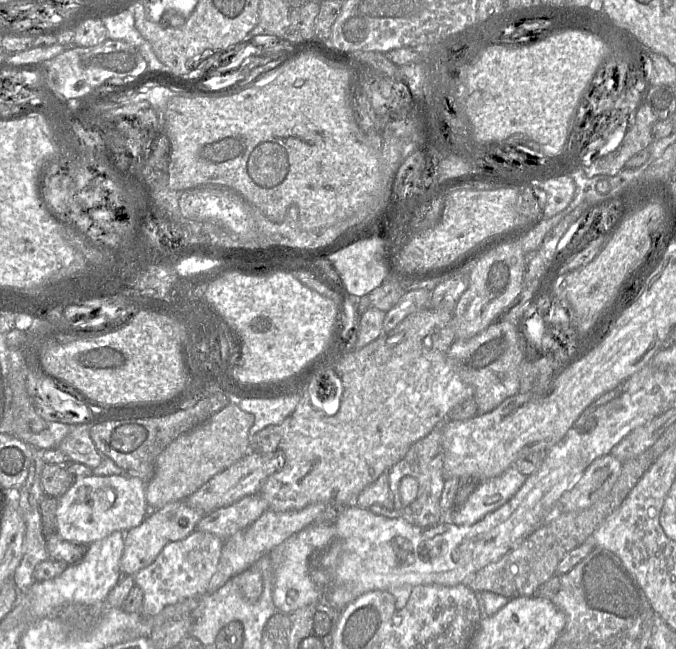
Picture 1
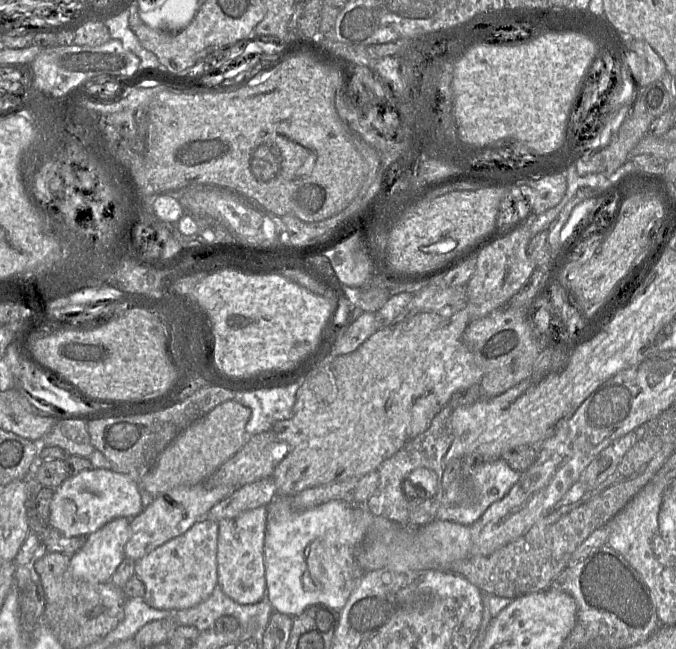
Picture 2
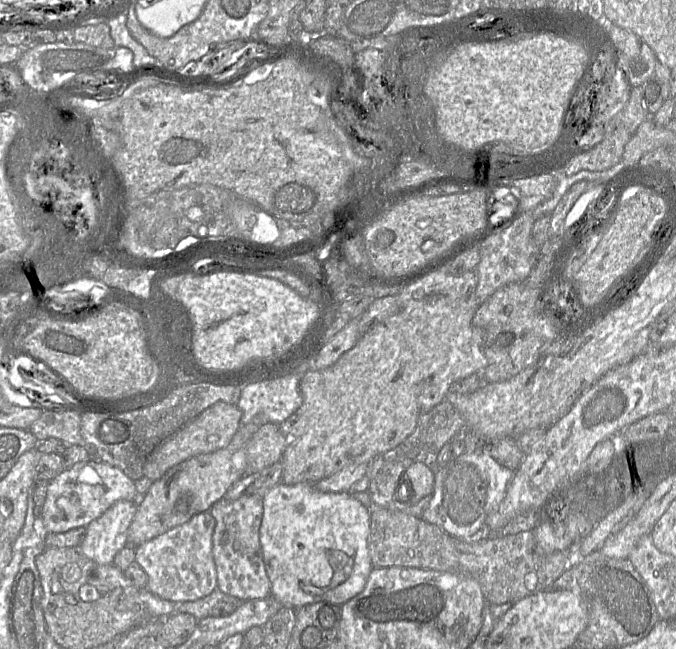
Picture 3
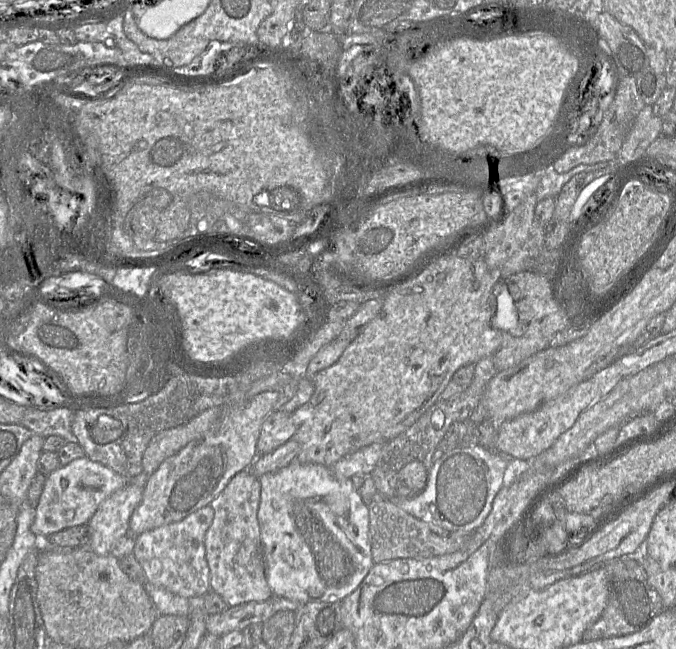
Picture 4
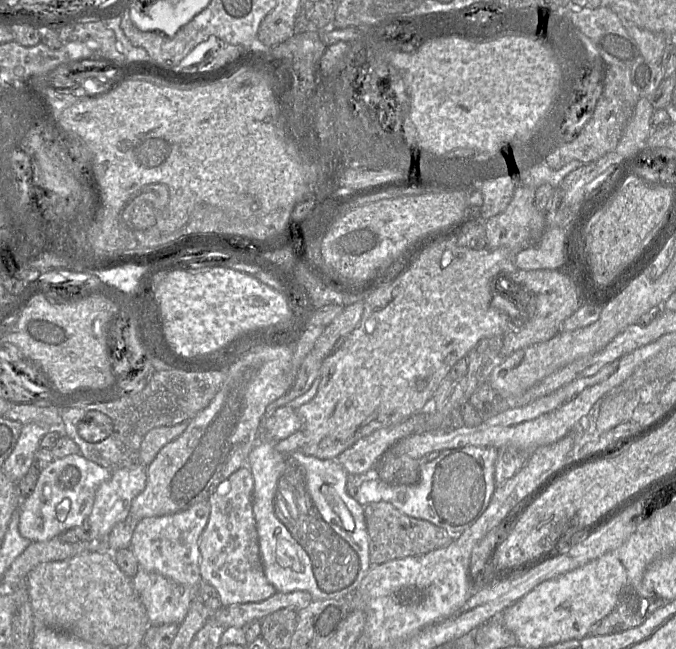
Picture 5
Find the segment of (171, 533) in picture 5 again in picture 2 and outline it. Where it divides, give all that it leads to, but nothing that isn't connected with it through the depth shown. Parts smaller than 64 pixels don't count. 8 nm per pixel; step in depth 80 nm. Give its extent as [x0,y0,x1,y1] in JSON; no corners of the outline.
[135,517,218,611]

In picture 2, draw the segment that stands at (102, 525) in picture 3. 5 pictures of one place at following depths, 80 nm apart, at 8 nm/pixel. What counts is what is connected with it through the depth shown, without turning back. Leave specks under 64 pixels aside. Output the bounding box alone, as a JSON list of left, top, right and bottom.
[70,517,130,583]

